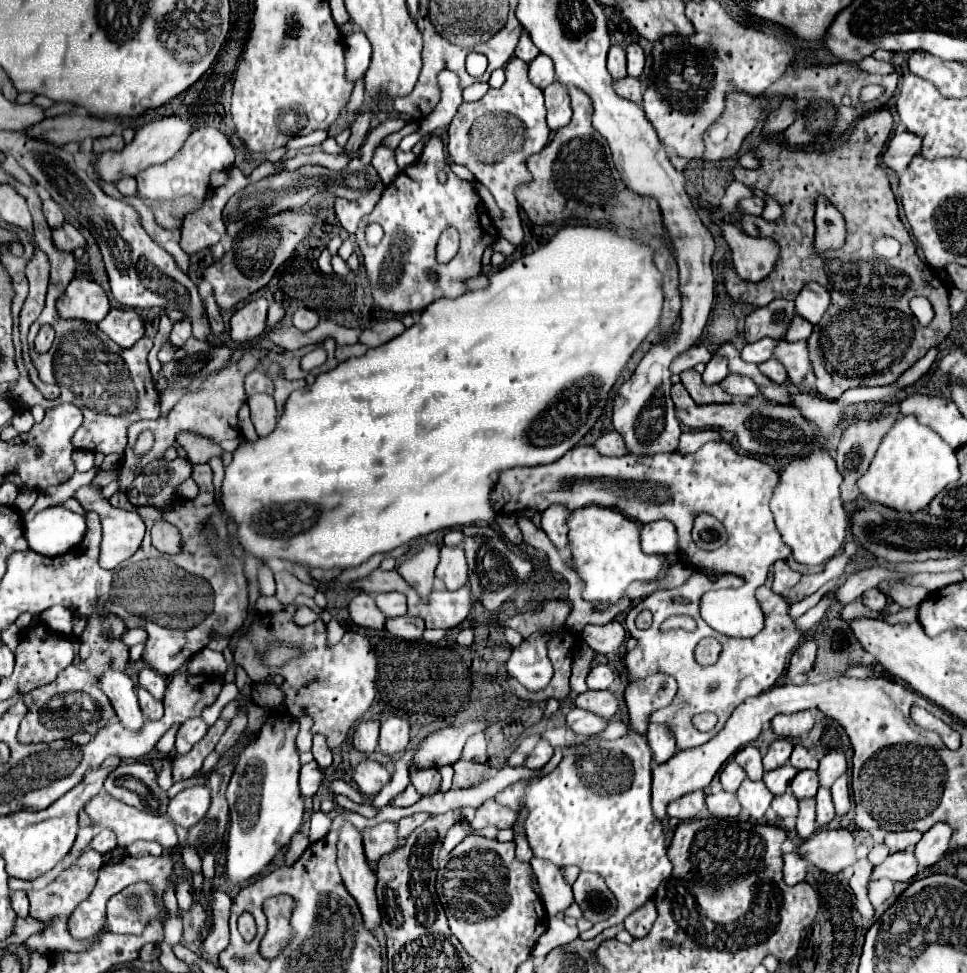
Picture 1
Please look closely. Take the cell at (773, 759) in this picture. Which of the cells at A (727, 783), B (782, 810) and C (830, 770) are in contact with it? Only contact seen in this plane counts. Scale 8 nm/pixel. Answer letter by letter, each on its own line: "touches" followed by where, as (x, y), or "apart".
A: apart
B: apart
C: apart

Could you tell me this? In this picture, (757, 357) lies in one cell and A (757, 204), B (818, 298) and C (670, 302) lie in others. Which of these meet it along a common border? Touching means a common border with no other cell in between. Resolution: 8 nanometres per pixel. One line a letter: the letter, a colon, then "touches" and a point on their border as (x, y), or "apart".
A: apart
B: apart
C: apart

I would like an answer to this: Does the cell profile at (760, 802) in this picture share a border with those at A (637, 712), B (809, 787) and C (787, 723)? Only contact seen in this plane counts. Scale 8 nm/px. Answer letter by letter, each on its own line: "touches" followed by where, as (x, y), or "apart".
A: apart
B: apart
C: apart

